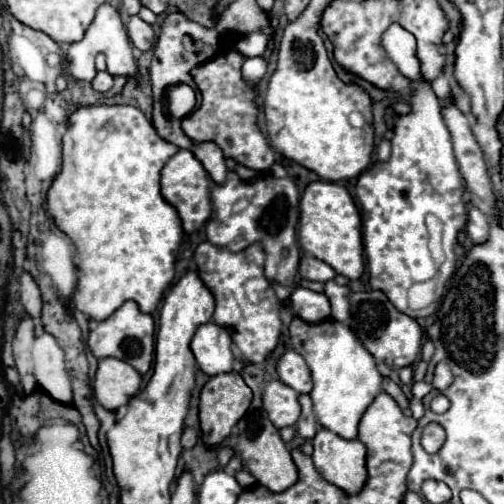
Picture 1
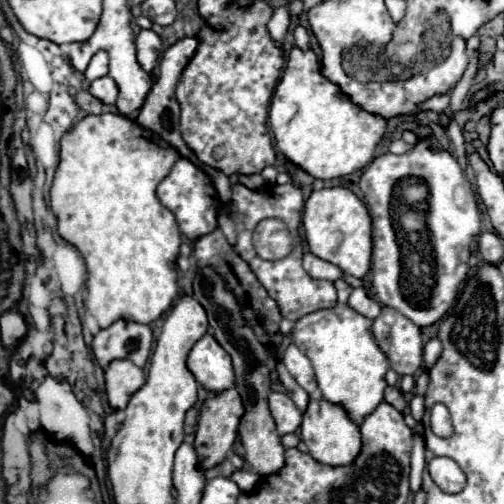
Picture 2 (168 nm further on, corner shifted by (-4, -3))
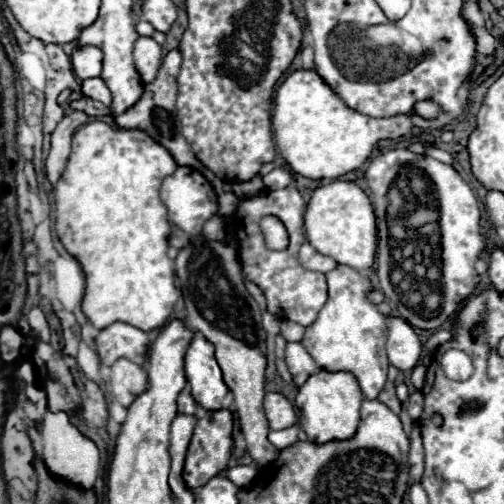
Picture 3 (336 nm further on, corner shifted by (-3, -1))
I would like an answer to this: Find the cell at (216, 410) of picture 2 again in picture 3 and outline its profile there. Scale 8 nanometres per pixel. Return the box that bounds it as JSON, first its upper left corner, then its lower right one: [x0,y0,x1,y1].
[184,410,232,488]

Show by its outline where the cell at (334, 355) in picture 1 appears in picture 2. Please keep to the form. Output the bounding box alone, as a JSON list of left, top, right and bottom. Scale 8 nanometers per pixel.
[291,278,389,424]

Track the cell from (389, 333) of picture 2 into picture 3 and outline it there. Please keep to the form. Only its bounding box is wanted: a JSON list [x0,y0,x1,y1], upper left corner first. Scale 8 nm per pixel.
[386,318,422,370]

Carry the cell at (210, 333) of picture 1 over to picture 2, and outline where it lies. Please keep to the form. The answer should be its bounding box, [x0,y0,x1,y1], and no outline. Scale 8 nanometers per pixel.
[187,334,235,394]

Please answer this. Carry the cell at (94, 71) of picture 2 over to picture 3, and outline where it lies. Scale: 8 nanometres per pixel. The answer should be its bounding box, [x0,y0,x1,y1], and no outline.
[72,46,102,80]

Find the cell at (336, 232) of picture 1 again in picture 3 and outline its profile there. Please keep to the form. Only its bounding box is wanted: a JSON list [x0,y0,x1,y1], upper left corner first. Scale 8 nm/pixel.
[304,180,378,272]

